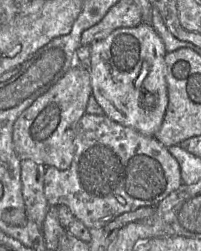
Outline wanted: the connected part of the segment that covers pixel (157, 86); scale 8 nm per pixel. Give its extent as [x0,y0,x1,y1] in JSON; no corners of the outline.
[90,24,168,137]

